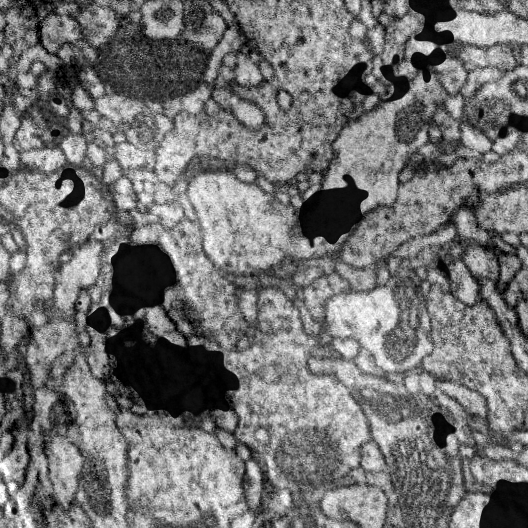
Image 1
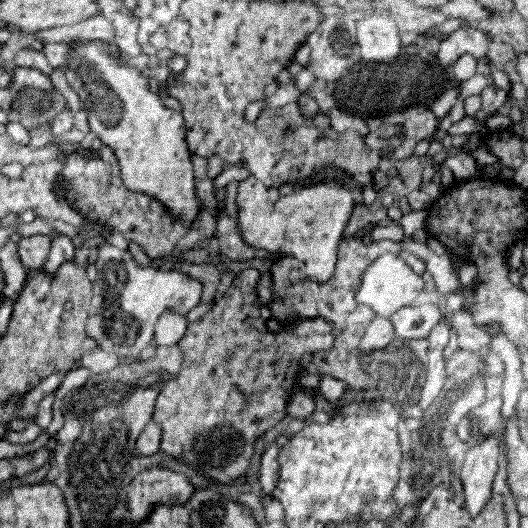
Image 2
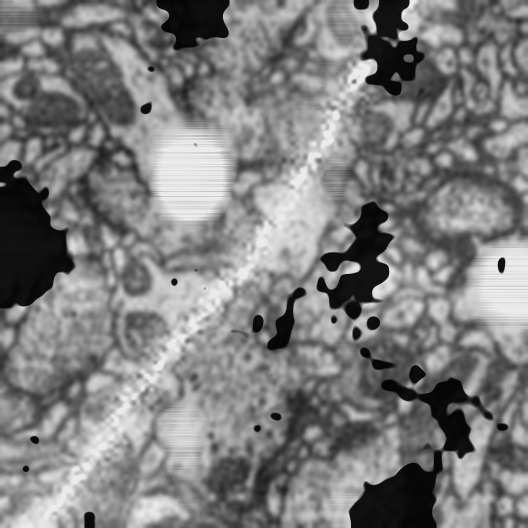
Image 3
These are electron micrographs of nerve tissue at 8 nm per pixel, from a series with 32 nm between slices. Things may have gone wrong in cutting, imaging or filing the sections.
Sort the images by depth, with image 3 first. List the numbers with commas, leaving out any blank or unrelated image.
3, 2, 1

